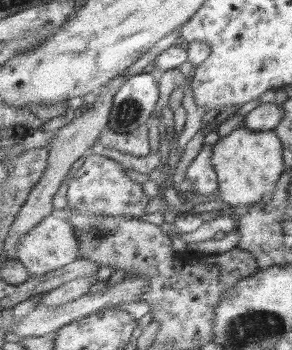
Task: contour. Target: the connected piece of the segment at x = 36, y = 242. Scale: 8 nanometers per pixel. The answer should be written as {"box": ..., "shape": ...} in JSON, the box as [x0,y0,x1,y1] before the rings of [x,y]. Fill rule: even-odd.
{"box":[18,213,80,276],"shape":[[[55,213],[43,219],[29,233],[21,236],[18,245],[18,259],[29,270],[32,276],[47,275],[51,271],[63,269],[80,257],[80,241],[76,236],[76,229],[61,213]]]}

